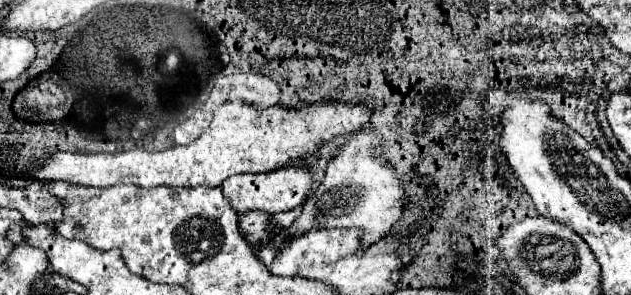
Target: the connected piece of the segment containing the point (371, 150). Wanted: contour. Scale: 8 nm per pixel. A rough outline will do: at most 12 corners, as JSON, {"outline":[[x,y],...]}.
{"outline":[[375,132],[329,162],[287,240],[357,228],[361,248],[401,218],[403,188]]}

